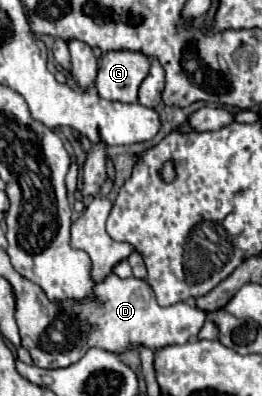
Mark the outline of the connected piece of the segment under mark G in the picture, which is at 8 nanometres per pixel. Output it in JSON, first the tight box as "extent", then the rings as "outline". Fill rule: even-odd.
{"extent":[98,52,150,102],"outline":[[[104,52],[98,58],[98,96],[118,102],[136,102],[138,84],[142,84],[148,70],[150,60],[142,52]]]}

